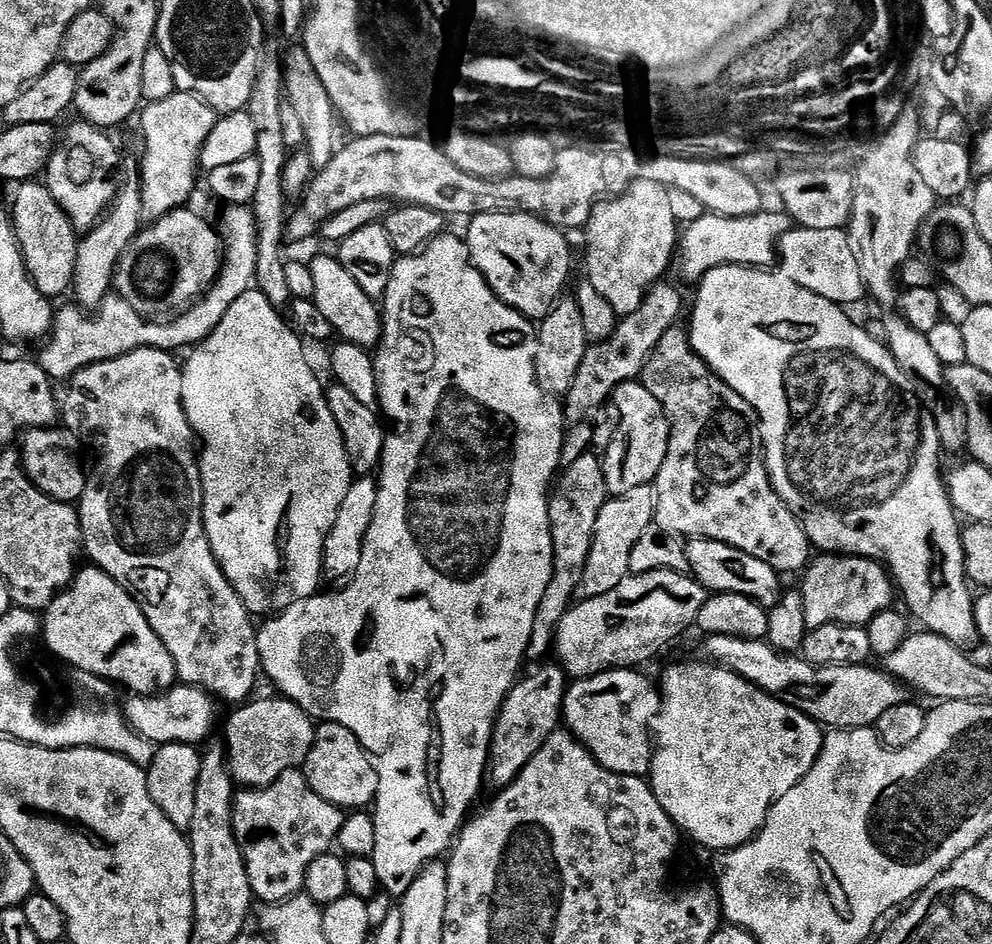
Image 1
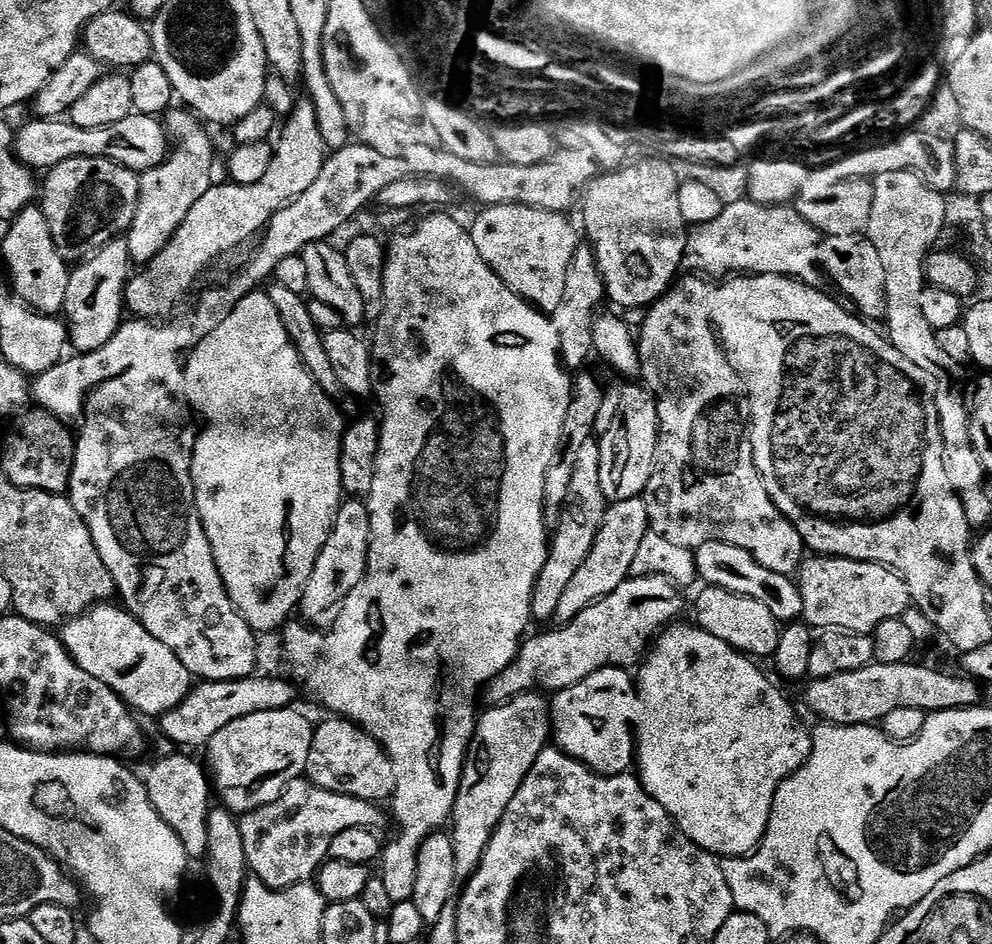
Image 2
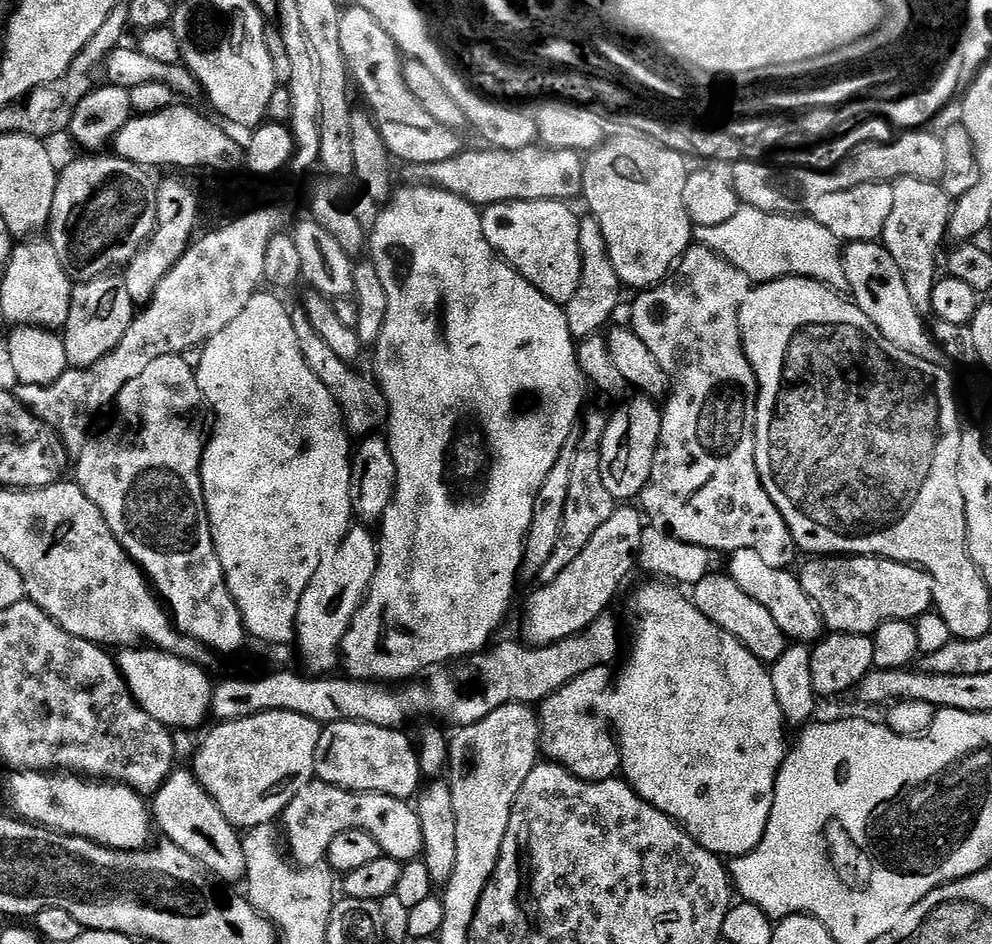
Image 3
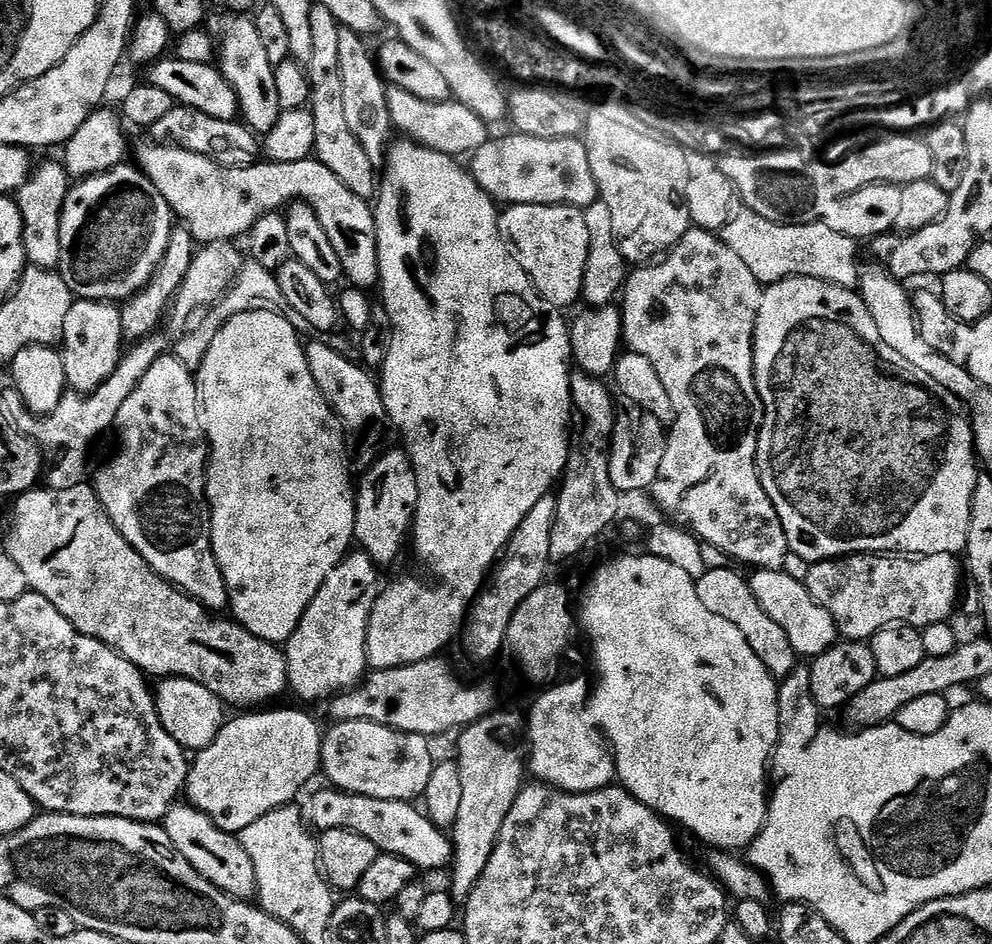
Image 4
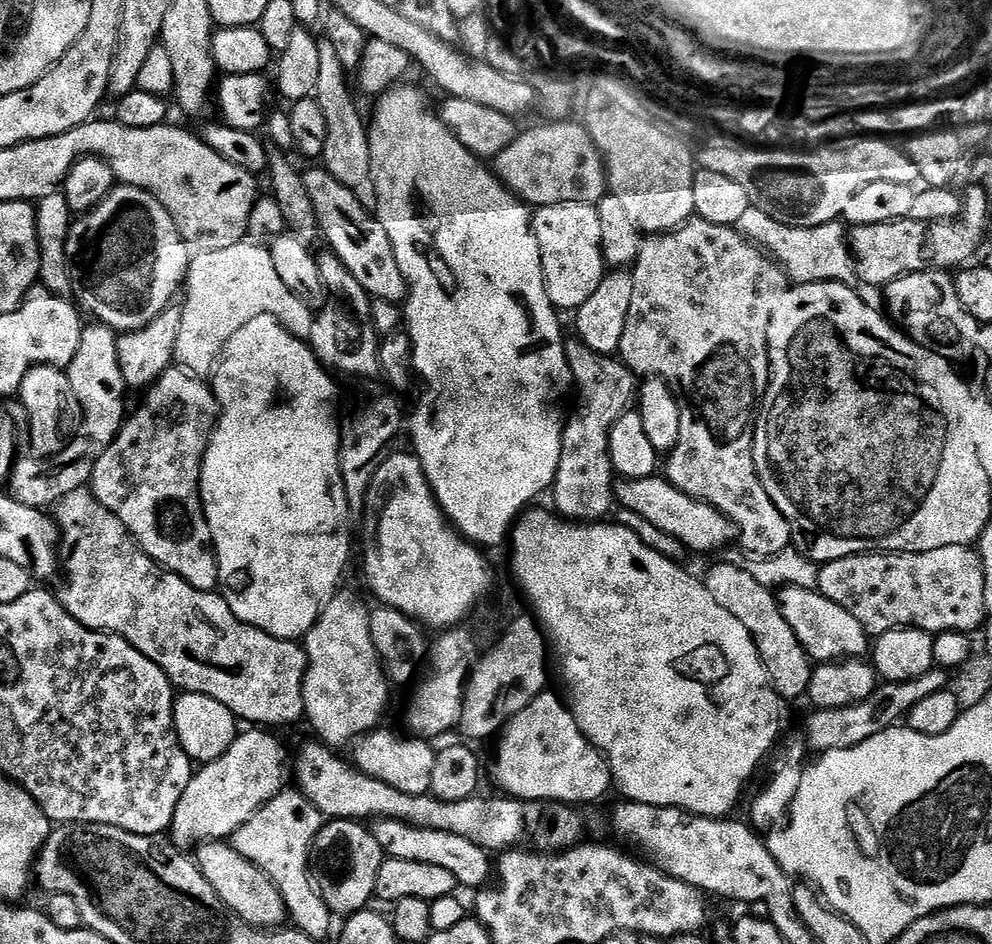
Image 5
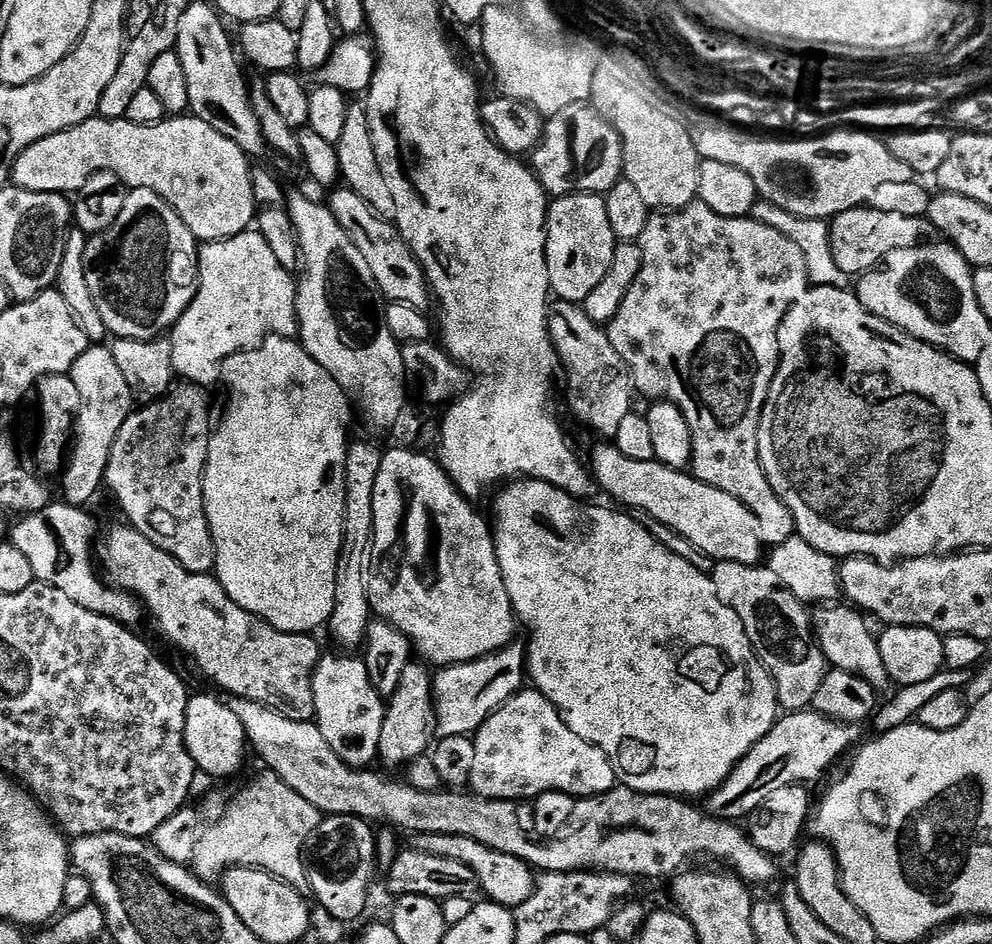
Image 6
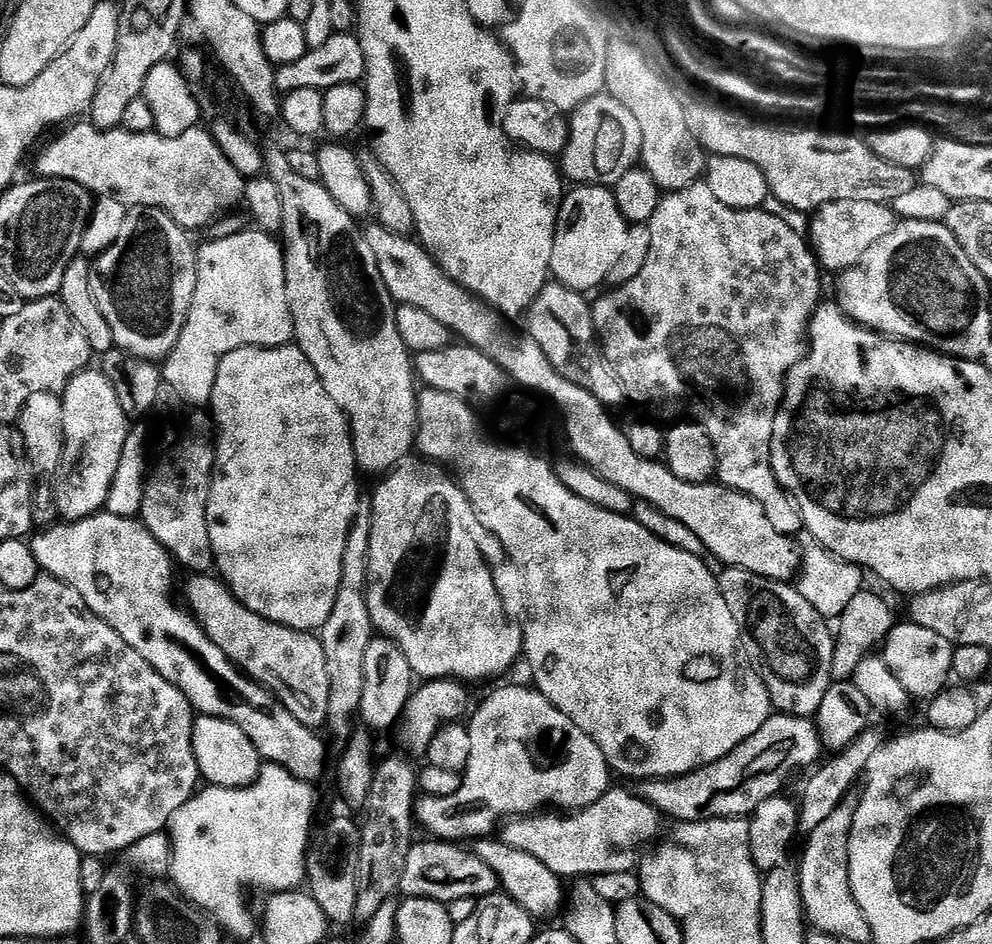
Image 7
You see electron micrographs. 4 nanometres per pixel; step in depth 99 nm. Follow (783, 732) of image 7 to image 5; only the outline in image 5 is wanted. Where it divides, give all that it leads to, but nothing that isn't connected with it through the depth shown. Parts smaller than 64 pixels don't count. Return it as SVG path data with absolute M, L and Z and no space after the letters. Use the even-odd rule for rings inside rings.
M932 667L926 674L906 682L881 683L862 702L845 708L821 708L813 711L808 720L808 744L816 754L830 750L842 750L850 746L858 746L866 742L866 738L874 738L874 734L882 734L888 728L895 728L907 717L908 712L922 702L922 698L930 698L930 694L938 694L949 687L950 676L945 669Z

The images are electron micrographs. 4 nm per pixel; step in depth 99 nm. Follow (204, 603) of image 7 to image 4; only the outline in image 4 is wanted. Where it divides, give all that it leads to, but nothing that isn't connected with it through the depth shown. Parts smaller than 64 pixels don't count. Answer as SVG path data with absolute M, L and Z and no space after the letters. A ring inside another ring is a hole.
M84 482L73 489L44 486L21 495L15 504L12 533L6 545L8 557L26 574L29 589L37 596L46 597L83 636L112 645L149 677L198 680L228 706L264 706L267 700L276 700L289 691L287 655L277 645L251 636L235 619L215 620L208 616L198 601L157 576L112 525L95 487Z

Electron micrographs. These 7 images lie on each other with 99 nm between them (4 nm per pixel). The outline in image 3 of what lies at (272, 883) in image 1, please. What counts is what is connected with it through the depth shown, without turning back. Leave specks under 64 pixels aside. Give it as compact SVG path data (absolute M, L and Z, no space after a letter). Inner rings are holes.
M317 779L298 790L294 802L286 806L283 824L288 831L288 848L293 856L291 859L300 868L323 865L330 850L330 842L334 842L334 838L346 830L363 830L370 834L370 838L378 842L381 853L391 860L419 861L424 851L420 814L409 801L386 794L351 792L345 788L335 788L333 784L323 784Z

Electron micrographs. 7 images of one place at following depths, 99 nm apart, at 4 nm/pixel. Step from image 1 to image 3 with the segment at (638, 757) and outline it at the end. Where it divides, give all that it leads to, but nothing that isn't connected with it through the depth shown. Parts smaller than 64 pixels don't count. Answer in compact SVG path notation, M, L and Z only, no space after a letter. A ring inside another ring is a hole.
M608 666L586 670L586 674L547 696L538 708L541 753L549 761L573 772L579 780L610 780L621 771L620 745L610 727L609 717L596 712L596 704L609 695L614 680L612 670Z

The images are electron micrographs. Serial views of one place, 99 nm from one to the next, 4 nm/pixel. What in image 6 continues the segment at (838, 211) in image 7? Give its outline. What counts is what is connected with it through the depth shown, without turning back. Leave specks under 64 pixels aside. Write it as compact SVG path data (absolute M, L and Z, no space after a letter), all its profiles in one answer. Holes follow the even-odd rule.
M871 206L845 208L842 214L832 217L828 240L832 243L834 262L850 278L859 278L883 265L891 252L917 247L930 232L927 219L917 216L886 214Z

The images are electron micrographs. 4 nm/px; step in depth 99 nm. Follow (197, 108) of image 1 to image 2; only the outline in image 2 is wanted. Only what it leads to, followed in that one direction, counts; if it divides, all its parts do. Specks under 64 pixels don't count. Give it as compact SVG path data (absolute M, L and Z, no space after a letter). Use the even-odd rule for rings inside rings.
M173 107L166 116L166 128L174 143L166 160L140 176L138 210L126 233L128 255L140 266L148 265L167 246L185 221L186 214L193 209L194 202L214 185L212 163L216 160L216 152L212 149L209 129L195 112L179 107Z

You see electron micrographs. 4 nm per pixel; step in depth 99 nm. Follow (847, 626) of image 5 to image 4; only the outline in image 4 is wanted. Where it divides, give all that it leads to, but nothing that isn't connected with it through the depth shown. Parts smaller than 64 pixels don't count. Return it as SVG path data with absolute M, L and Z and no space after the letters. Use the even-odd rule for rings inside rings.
M760 570L750 576L752 592L755 593L761 605L778 622L778 626L790 638L790 646L794 646L797 657L815 658L826 650L830 650L838 642L838 629L834 618L808 592L807 583L795 580L786 571L778 570L774 576L774 584L760 584L765 573Z

